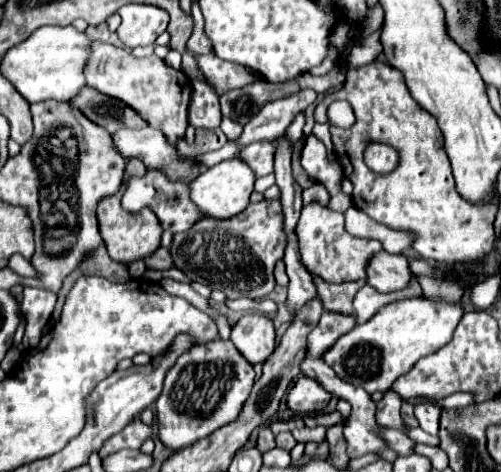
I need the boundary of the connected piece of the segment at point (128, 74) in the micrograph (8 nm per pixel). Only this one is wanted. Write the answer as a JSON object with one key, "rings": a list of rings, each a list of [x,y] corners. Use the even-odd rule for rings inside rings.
{"rings":[[[93,40],[89,60],[85,66],[85,80],[87,86],[107,96],[115,96],[131,108],[135,108],[149,122],[149,126],[161,128],[165,136],[169,136],[171,144],[175,144],[175,140],[185,134],[187,108],[191,100],[191,80],[181,70],[167,66],[155,54],[147,58],[135,58],[125,48]]]}

